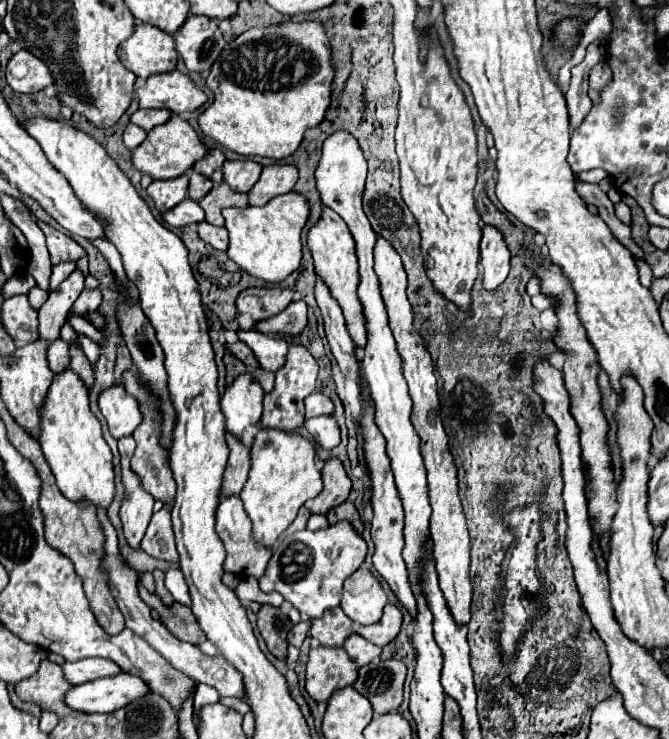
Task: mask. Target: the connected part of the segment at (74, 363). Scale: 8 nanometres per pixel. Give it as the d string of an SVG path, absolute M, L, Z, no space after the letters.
M70 341L68 347L70 347L70 353L68 353L68 355L70 355L70 369L72 369L72 371L86 383L86 387L90 389L90 387L92 387L92 381L94 381L90 361L86 359L82 347L76 345L76 341Z

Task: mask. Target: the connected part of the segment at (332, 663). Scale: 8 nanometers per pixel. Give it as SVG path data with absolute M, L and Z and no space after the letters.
M316 647L310 651L306 667L306 691L312 699L328 701L334 691L352 685L356 677L358 667L350 661L348 653L342 647Z

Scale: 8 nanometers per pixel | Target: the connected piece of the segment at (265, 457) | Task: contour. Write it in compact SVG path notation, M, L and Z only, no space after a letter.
M262 429L250 449L250 473L240 493L244 509L254 523L252 537L262 547L272 547L274 541L296 519L298 509L306 499L322 491L320 471L316 467L316 453L312 441L298 433L284 433L276 429Z

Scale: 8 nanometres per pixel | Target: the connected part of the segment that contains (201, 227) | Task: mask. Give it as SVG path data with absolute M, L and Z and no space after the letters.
M200 221L198 223L198 235L204 243L212 245L218 251L226 251L226 247L228 247L228 231L224 227L214 227L206 221Z

